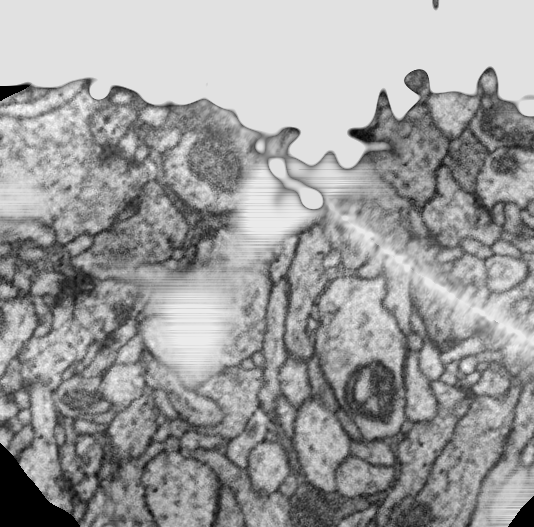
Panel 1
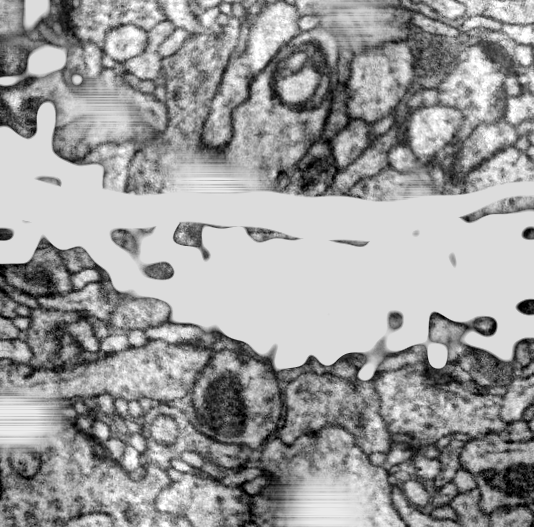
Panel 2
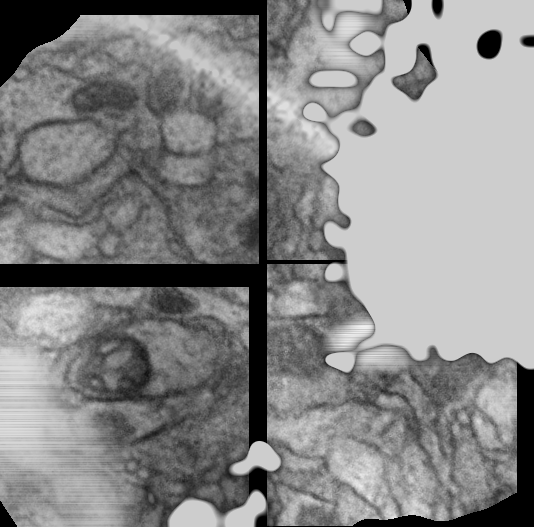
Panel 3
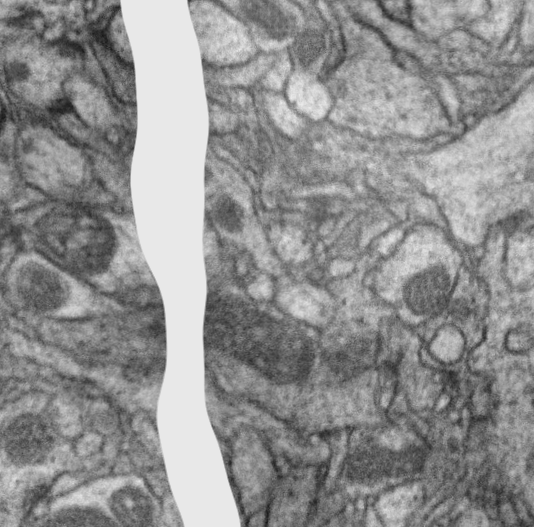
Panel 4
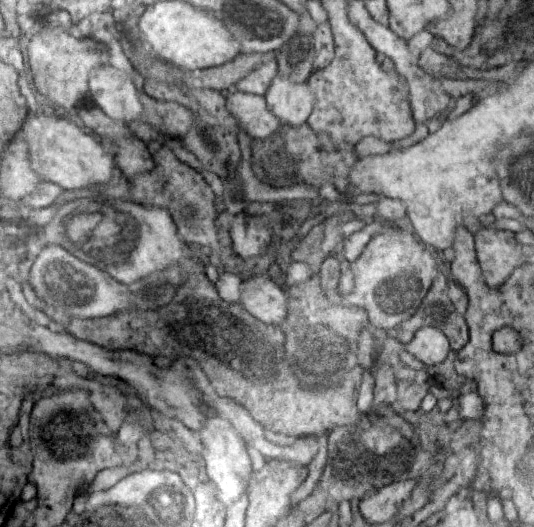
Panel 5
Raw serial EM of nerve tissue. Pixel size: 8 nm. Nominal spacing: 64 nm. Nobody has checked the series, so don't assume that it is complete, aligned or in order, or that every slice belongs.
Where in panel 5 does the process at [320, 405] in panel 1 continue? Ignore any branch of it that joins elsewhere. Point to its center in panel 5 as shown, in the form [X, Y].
[60, 152]

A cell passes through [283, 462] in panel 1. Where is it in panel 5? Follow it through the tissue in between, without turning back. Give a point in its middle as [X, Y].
[112, 89]

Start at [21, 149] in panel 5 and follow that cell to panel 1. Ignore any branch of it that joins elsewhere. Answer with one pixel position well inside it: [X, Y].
[356, 476]

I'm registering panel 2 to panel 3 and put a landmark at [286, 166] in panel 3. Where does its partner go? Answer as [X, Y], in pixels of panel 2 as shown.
[318, 381]

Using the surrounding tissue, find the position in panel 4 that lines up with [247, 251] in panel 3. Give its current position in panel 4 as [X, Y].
[306, 222]

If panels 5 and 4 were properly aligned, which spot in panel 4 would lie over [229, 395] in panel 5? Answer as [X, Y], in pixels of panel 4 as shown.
[251, 393]

